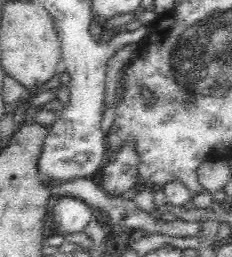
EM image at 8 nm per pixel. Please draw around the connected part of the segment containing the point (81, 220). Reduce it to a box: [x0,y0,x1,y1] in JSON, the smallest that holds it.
[52,197,95,236]

